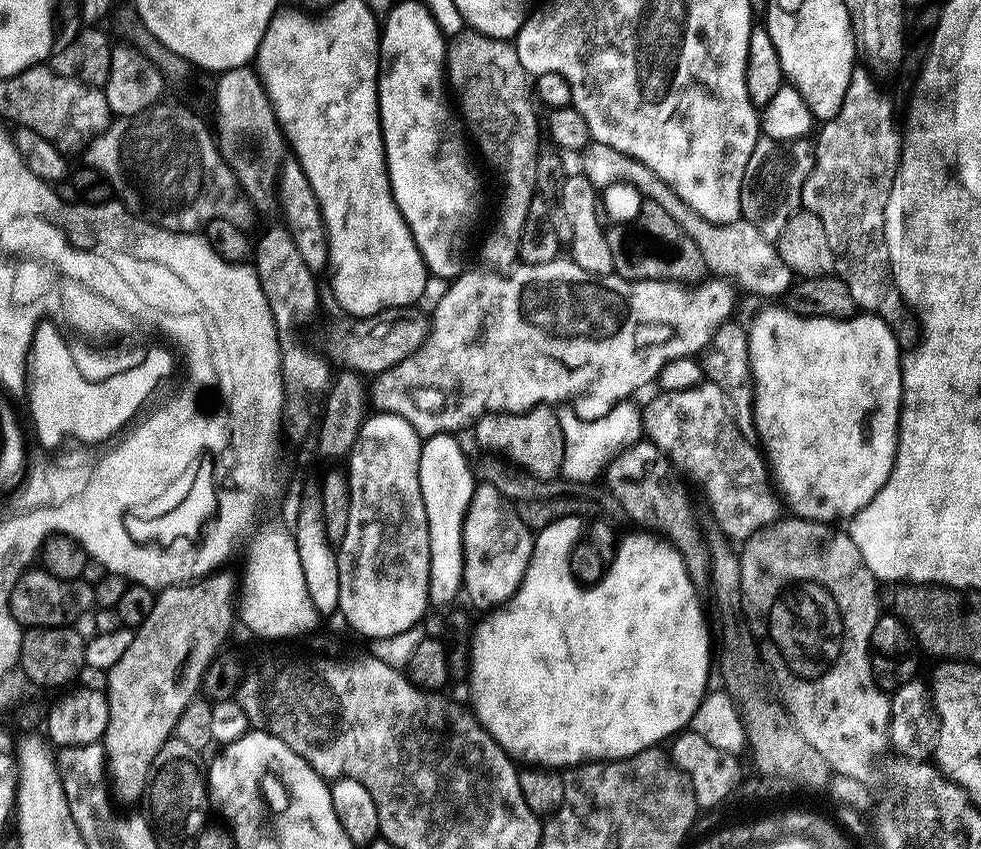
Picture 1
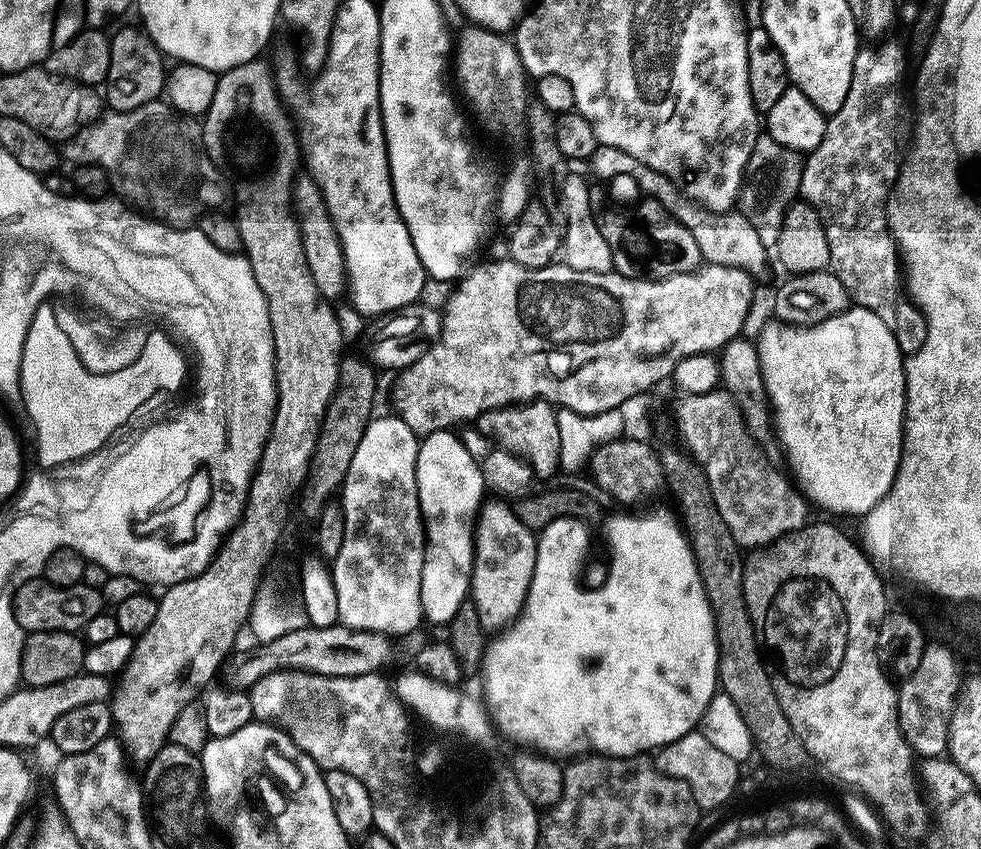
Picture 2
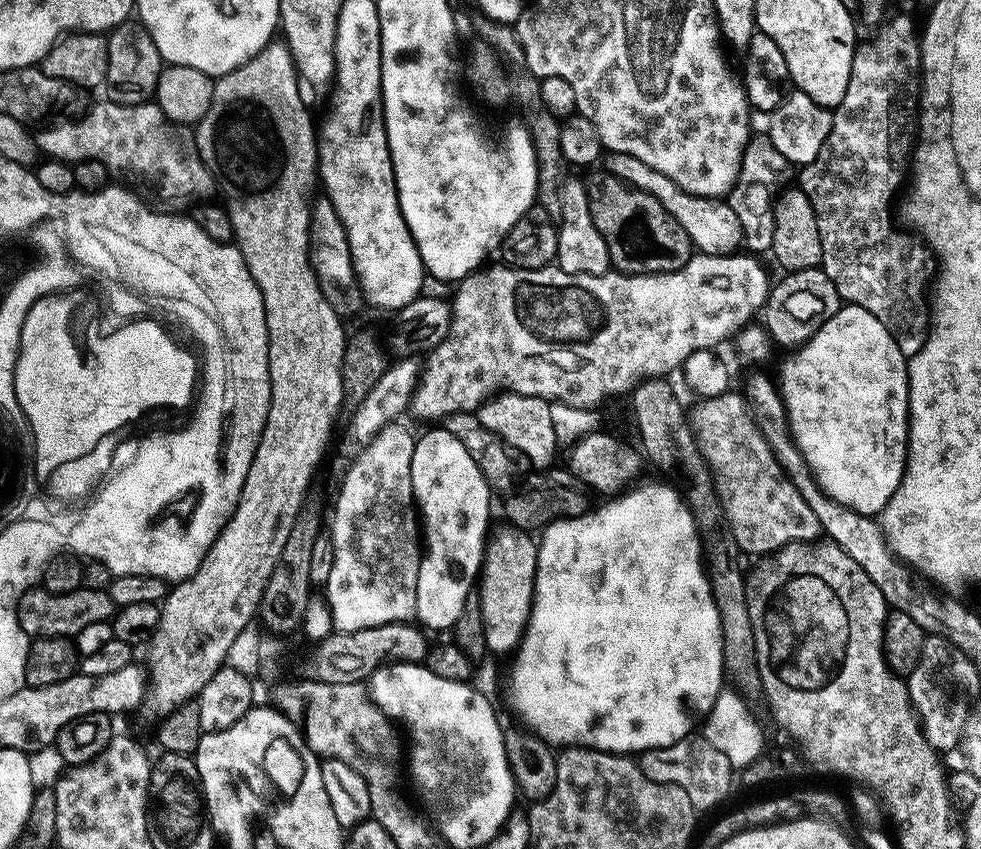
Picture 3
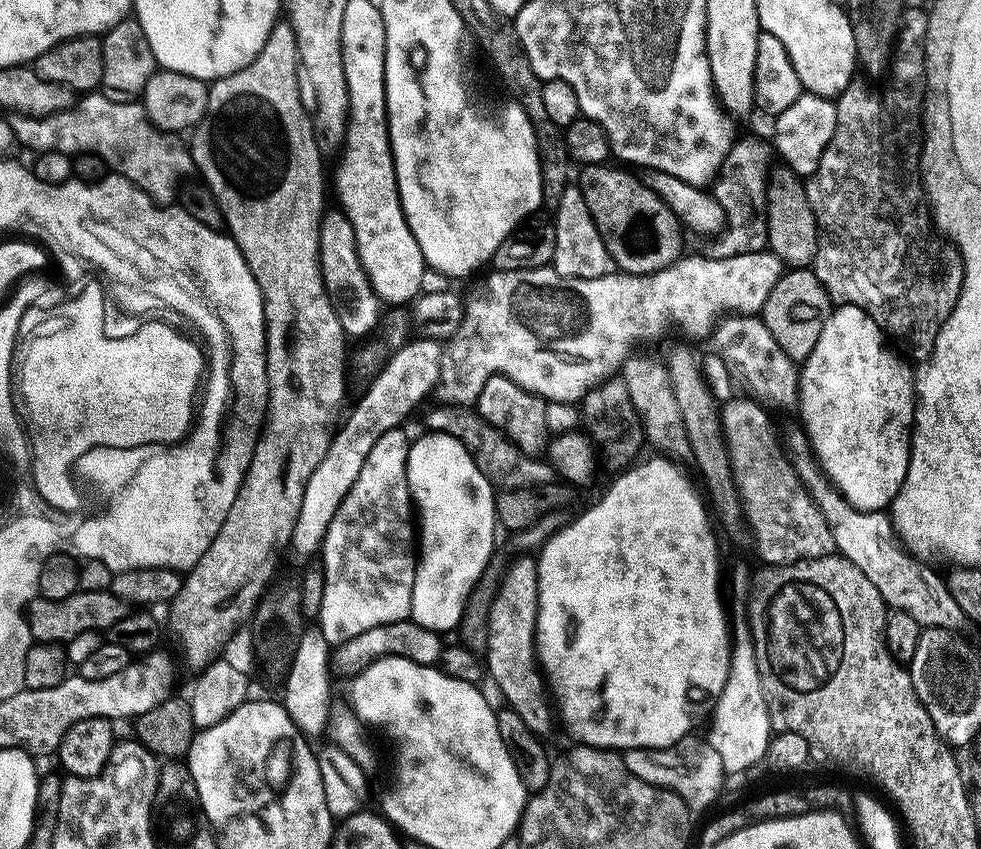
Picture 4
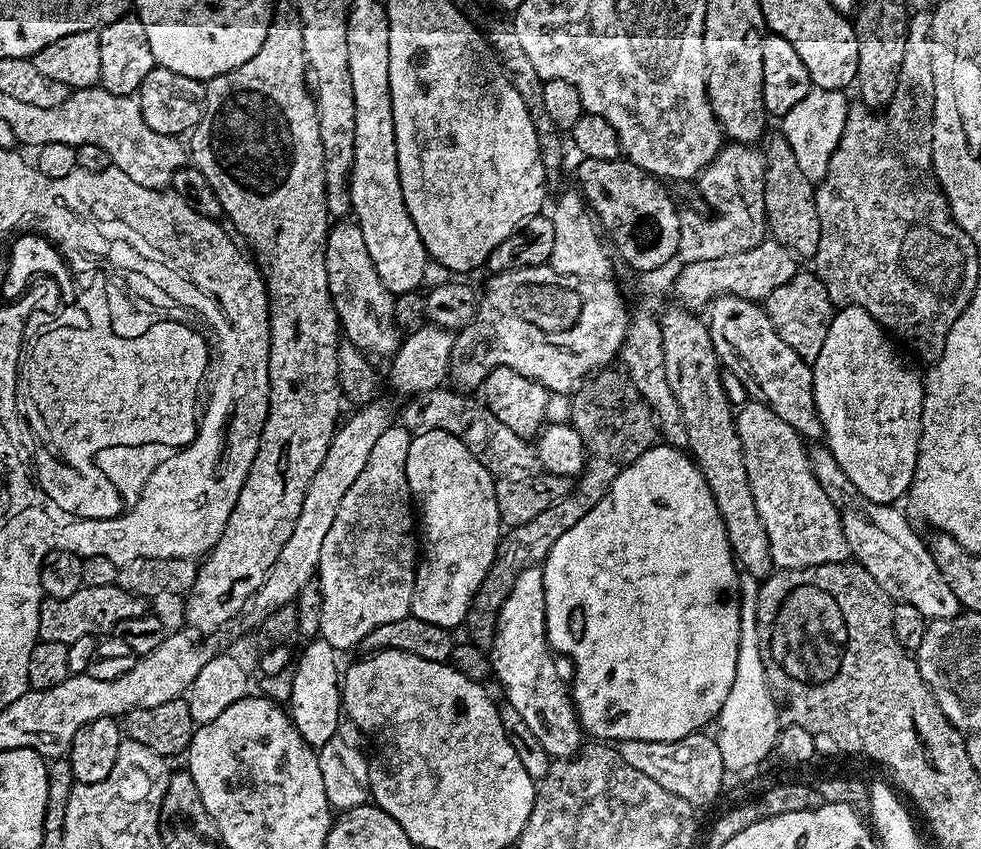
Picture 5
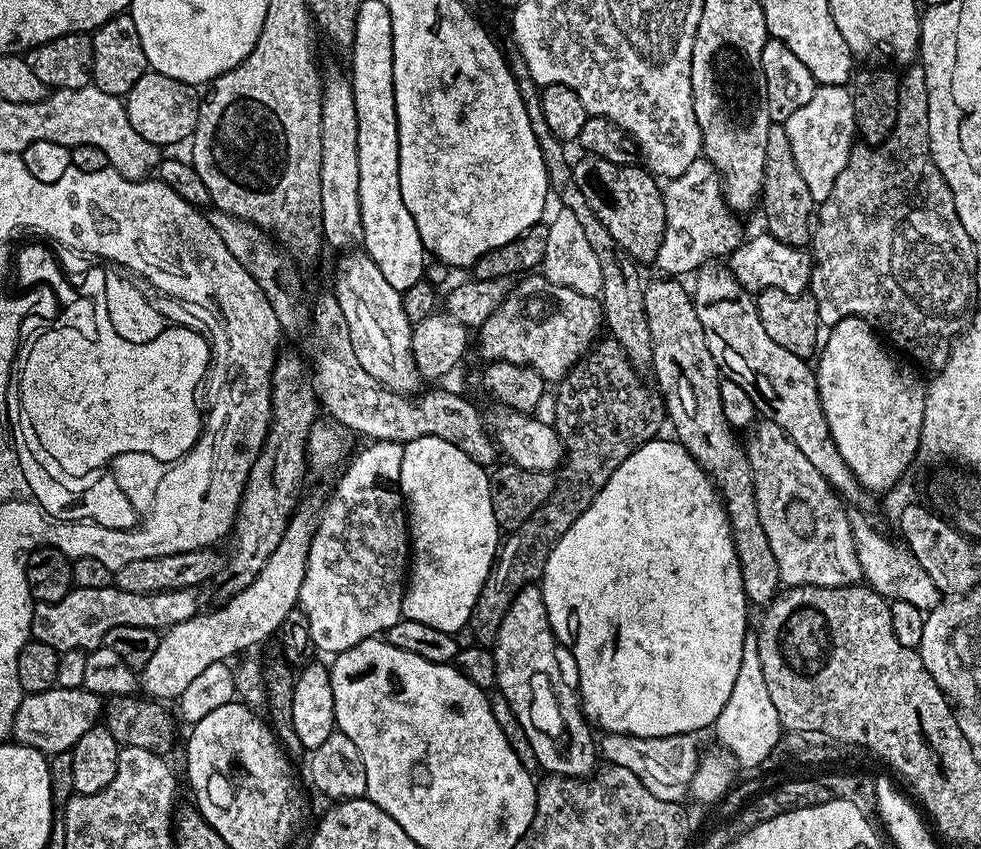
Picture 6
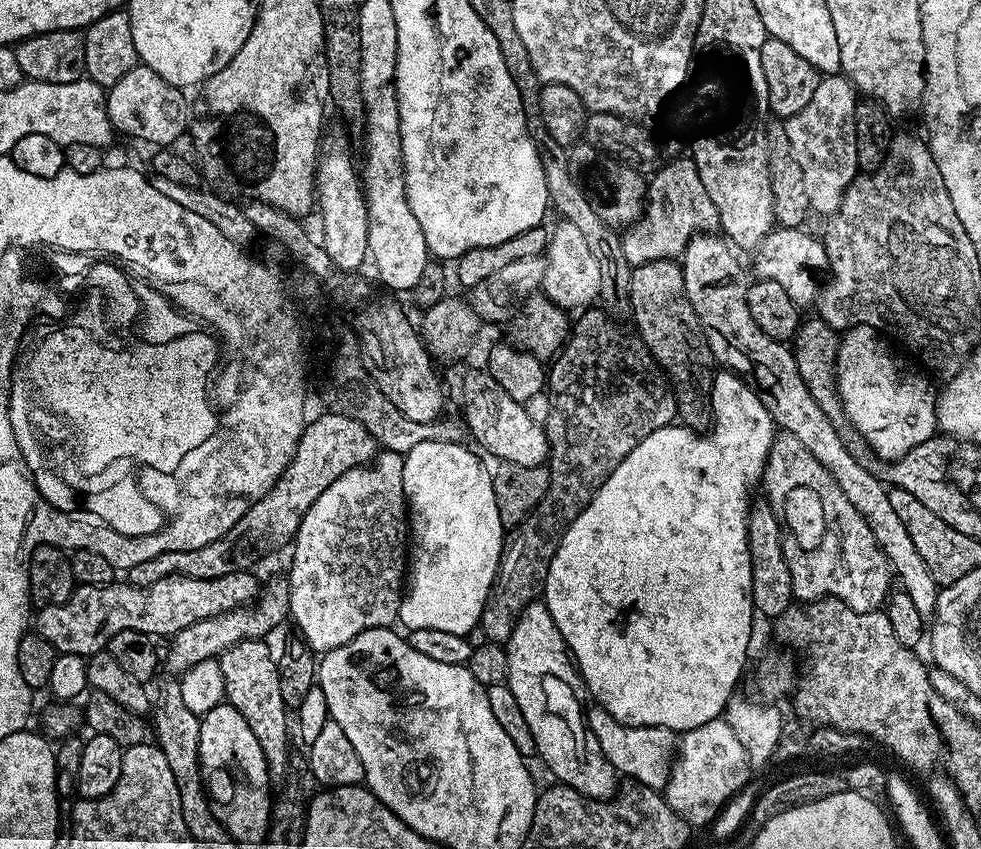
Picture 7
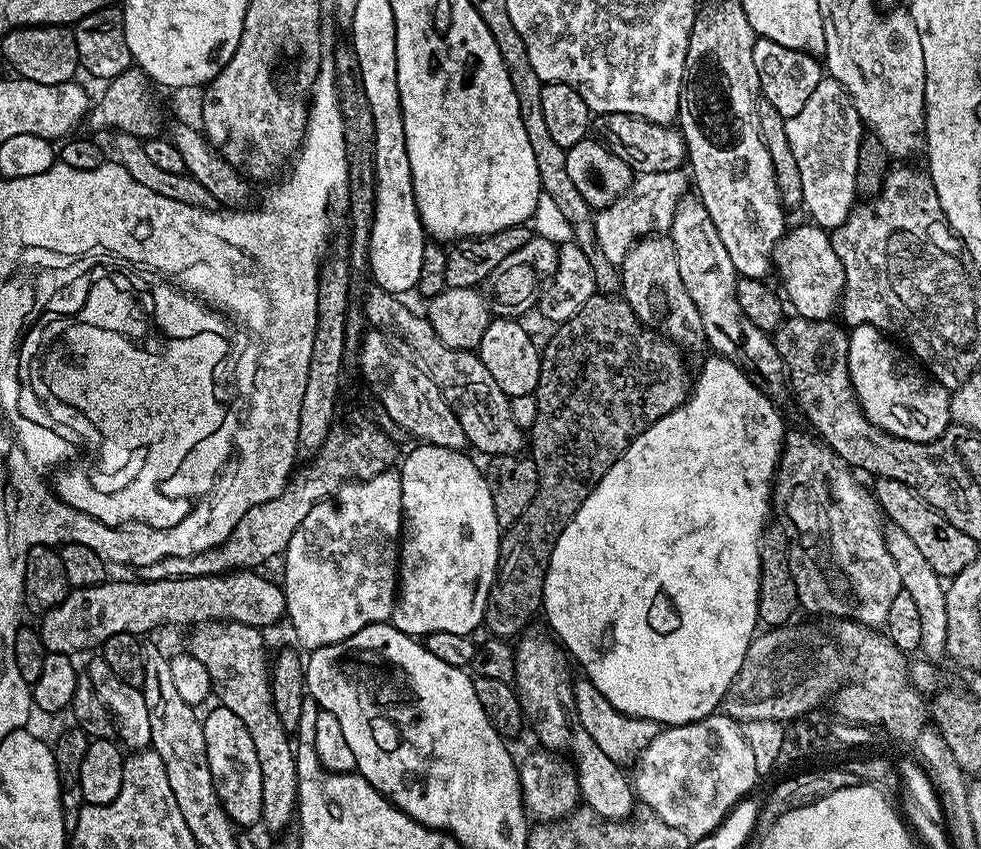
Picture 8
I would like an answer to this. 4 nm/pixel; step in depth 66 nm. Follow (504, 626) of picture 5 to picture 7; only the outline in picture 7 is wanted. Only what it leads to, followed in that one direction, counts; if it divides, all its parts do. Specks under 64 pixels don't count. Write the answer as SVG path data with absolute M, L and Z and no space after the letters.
M543 599L535 600L526 606L514 626L510 638L504 644L504 653L508 663L508 679L506 681L510 694L514 694L518 702L518 710L522 710L522 718L526 718L526 726L530 726L530 734L536 743L536 756L550 771L556 775L559 783L572 788L578 794L590 800L607 800L618 792L618 773L606 754L602 754L602 746L592 737L586 723L586 712L580 709L578 688L578 672L570 659L568 645L564 643L562 634L550 614L548 605Z

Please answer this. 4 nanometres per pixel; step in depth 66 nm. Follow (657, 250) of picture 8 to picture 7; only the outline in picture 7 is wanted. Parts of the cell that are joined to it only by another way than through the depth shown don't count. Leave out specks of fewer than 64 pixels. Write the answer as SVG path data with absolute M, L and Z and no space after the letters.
M651 260L648 264L635 265L631 271L630 317L632 316L633 322L636 323L635 331L638 333L638 338L648 347L648 353L656 359L660 371L667 376L669 384L672 385L672 392L676 395L676 411L679 419L685 425L700 426L696 424L702 423L703 420L705 423L710 412L714 361L710 346L706 342L706 334L698 322L698 314L694 314L694 306L690 306L690 298L686 298L684 269L673 260Z

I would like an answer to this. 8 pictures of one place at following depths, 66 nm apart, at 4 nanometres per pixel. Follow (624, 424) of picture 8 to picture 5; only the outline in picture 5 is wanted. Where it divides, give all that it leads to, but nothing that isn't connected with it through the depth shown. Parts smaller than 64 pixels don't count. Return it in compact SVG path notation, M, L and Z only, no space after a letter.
M601 370L583 386L576 389L572 400L570 424L576 428L584 443L585 458L583 472L575 481L570 493L570 502L561 502L542 510L526 526L511 529L498 545L496 559L492 561L486 578L478 586L472 599L472 607L464 615L463 627L467 629L467 639L474 646L491 649L496 636L496 622L502 602L506 600L514 578L523 568L539 565L548 552L585 516L591 508L598 506L600 499L608 495L608 487L618 478L623 468L628 468L657 439L657 427L651 408L635 390L623 371Z

